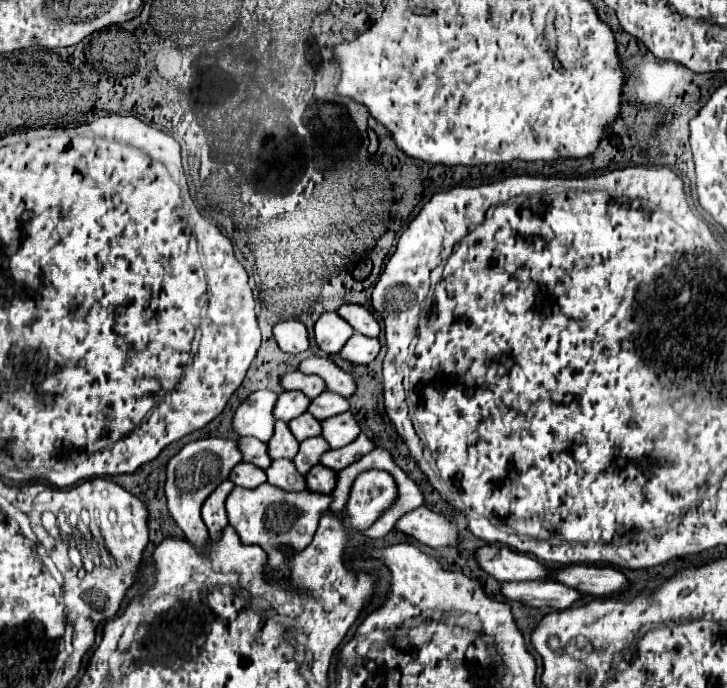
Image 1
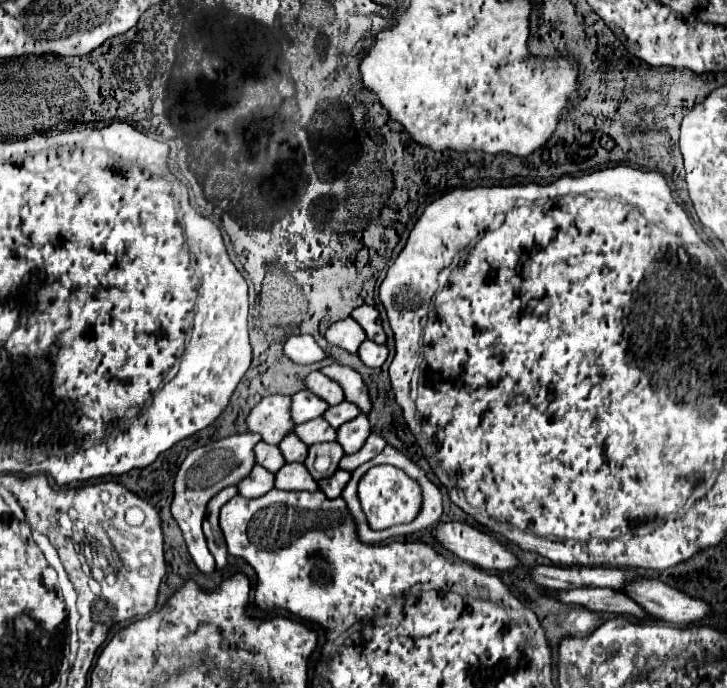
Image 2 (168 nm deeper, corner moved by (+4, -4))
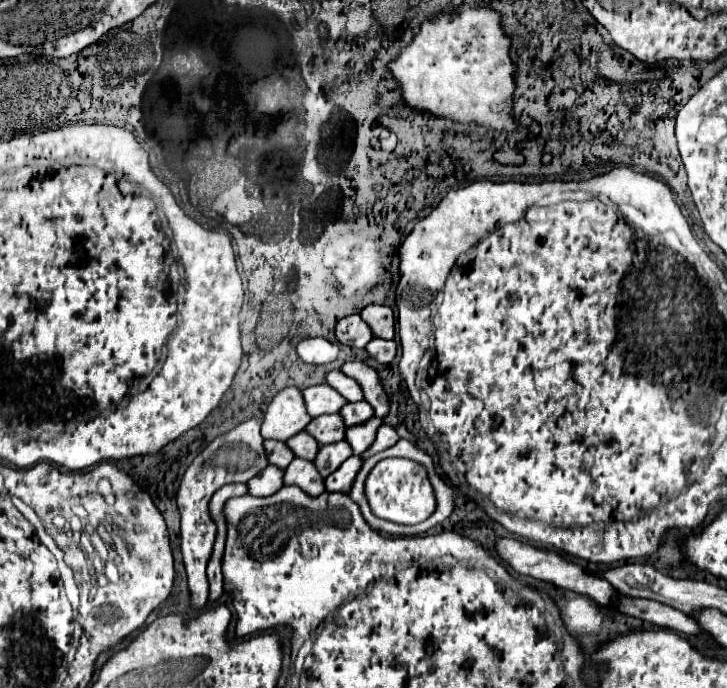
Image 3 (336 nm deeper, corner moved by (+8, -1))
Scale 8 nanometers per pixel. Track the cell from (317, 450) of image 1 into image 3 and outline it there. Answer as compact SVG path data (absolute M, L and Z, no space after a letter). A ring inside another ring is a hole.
M338 441L338 443L330 443L330 445L322 445L318 449L318 455L314 459L316 469L320 471L322 477L328 477L330 473L334 473L348 457L352 455L352 449L346 441Z

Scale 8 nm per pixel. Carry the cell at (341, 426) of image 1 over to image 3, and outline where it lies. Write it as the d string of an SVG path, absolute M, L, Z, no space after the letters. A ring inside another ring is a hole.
M372 417L372 419L364 421L362 425L352 425L346 429L346 441L350 443L354 455L360 455L364 449L368 449L368 445L372 445L380 423L382 421L378 417Z

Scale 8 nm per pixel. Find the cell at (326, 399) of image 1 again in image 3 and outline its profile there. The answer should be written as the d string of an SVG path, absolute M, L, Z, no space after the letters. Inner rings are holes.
M356 401L356 403L346 403L340 409L340 415L342 415L346 427L352 427L352 425L360 425L360 423L368 421L374 413L366 401Z

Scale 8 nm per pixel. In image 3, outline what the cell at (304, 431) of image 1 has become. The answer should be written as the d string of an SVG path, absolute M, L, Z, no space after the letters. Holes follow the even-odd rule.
M336 413L334 415L314 417L306 425L306 433L310 433L320 445L342 441L344 431L346 431L346 425L344 425L344 421L340 421L340 415L336 415Z

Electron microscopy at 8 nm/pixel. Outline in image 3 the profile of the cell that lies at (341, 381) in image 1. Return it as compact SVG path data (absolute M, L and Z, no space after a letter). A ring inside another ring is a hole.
M346 361L342 365L342 373L358 381L364 393L364 401L372 405L376 417L384 417L384 413L388 413L388 397L384 397L384 389L380 389L380 381L372 367L360 361Z

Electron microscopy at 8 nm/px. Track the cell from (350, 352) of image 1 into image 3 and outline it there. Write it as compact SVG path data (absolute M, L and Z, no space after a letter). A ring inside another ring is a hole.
M372 339L366 345L366 351L370 357L374 357L378 363L390 363L396 355L396 343L394 341L386 341L386 339Z

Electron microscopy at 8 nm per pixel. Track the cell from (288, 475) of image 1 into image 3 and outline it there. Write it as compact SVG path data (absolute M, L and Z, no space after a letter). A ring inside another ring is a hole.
M294 457L294 461L284 469L284 485L298 485L304 493L316 497L324 491L324 479L316 473L312 461Z

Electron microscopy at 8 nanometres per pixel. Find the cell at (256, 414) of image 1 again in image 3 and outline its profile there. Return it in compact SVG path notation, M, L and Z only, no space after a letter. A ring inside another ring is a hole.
M286 387L274 395L270 405L264 411L262 437L286 441L292 435L300 433L308 425L310 417L304 411L302 393L296 387Z

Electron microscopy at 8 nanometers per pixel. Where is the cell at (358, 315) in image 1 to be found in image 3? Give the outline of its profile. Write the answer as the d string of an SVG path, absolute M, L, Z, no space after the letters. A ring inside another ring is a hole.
M368 305L360 311L360 317L368 323L374 337L394 339L394 313L388 305Z

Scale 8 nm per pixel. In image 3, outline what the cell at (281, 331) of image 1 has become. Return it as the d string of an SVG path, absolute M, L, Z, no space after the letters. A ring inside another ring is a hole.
M302 339L296 345L296 353L304 363L312 363L312 365L322 365L322 363L330 363L338 357L338 345L326 341L326 339Z

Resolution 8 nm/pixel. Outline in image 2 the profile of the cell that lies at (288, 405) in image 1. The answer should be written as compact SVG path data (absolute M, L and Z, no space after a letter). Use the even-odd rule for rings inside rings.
M300 390L292 396L292 420L296 424L300 422L308 422L312 418L322 416L328 410L328 402L320 400L314 392L308 390Z

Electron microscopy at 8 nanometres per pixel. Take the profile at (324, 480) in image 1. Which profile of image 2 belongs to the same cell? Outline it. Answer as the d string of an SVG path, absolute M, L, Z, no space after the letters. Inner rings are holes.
M338 470L338 472L334 472L332 476L320 480L318 484L320 484L320 490L322 490L328 498L338 498L340 492L344 490L344 484L348 484L348 480L350 480L350 472Z

